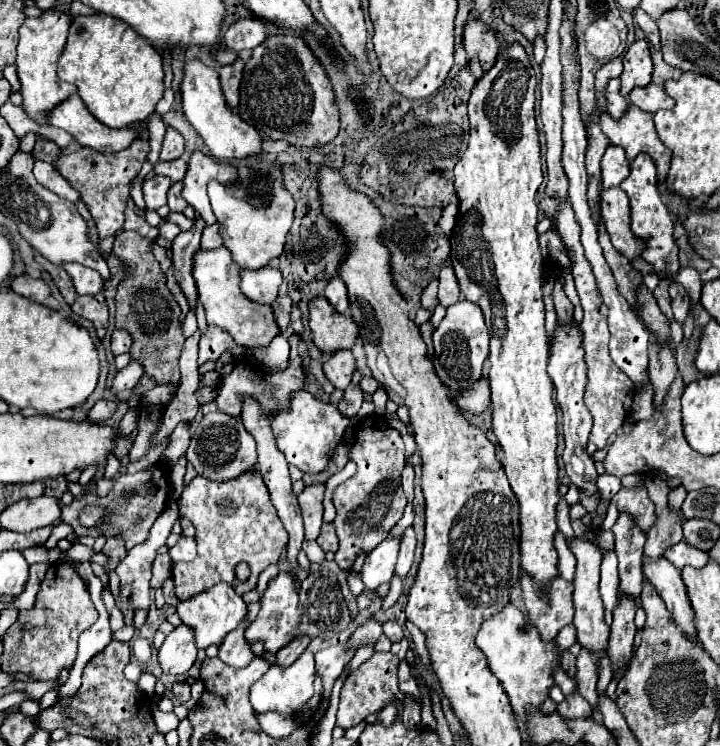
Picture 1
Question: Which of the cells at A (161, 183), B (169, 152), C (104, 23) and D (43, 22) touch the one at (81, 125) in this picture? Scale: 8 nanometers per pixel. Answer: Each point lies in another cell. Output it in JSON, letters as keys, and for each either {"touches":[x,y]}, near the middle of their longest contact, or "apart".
{"A":"apart","B":"apart","C":{"touches":[96,117]},"D":{"touches":[58,104]}}

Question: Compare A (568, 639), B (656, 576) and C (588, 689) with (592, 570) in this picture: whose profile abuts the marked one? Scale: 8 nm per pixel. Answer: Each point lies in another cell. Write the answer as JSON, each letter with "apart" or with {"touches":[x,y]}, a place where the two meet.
{"A":{"touches":[576,631]},"B":"apart","C":{"touches":[593,655]}}

